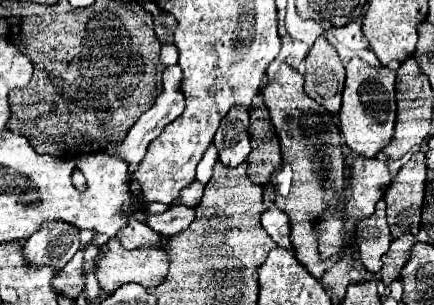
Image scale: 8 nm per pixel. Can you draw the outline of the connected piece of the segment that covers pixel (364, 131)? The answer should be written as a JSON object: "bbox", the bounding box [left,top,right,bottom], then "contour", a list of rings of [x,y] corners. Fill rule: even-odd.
{"bbox":[339,58,397,158],"contour":[[[353,58],[347,64],[347,82],[343,90],[343,106],[339,112],[341,132],[345,144],[355,152],[367,158],[375,158],[393,138],[397,116],[395,100],[395,72],[389,68],[373,68],[361,58]]]}

